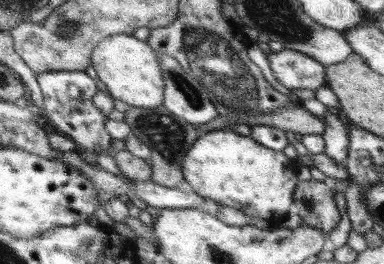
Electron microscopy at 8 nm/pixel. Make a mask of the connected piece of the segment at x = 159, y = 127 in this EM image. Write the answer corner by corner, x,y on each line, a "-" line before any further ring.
163,104
153,108
131,107
124,112
124,121
132,134
150,148
148,160
152,168
150,180
168,187
177,187
179,182
184,182
181,163
187,151
197,140
195,128
181,117
175,116

